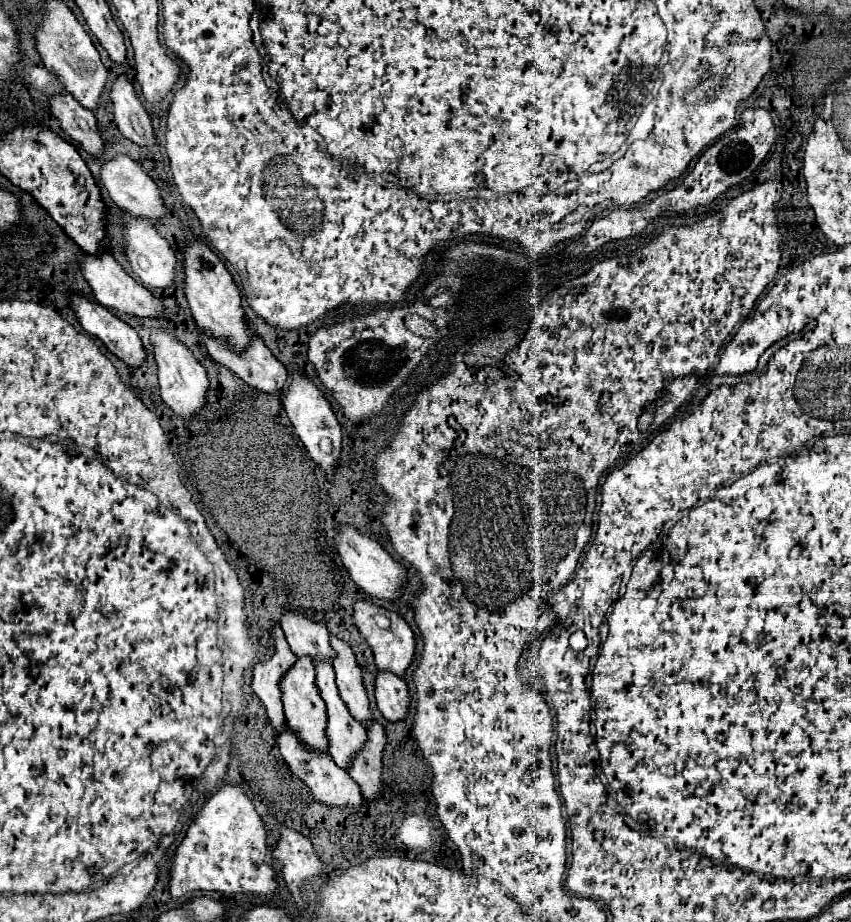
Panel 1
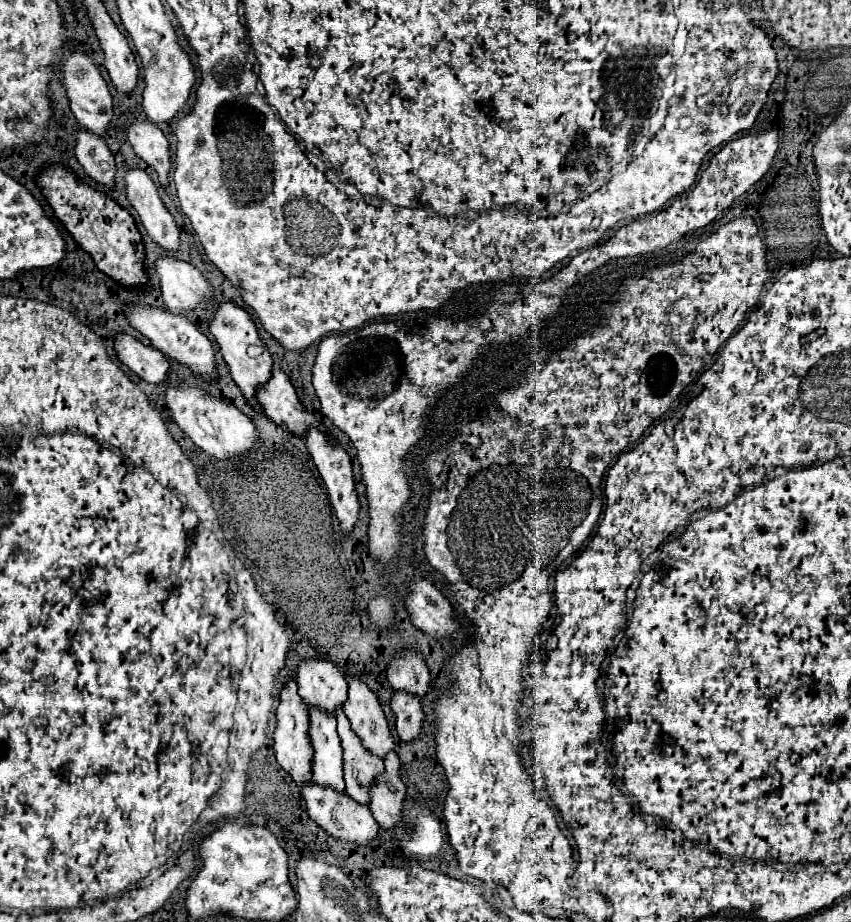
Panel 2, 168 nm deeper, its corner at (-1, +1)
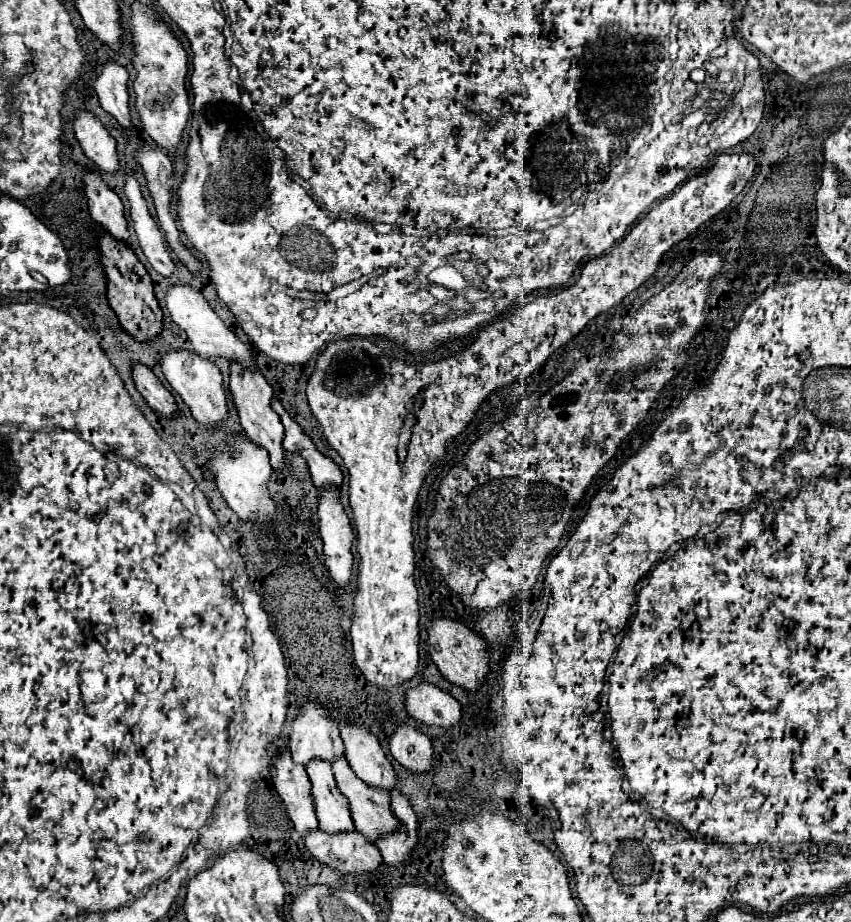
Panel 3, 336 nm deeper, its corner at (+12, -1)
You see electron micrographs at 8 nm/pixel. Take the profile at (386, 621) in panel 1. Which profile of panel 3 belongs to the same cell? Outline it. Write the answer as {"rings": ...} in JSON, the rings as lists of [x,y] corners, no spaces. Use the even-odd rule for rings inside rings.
{"rings":[[[427,682],[405,690],[405,710],[415,720],[441,728],[449,728],[461,718],[459,702],[445,690]]]}

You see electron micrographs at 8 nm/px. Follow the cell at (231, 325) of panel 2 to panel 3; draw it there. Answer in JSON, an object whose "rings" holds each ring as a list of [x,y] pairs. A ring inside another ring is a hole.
{"rings":[[[231,362],[229,366],[229,392],[231,392],[231,398],[233,398],[233,404],[237,408],[237,414],[239,414],[239,424],[243,426],[243,432],[253,440],[257,442],[259,446],[263,446],[267,452],[269,452],[269,460],[271,460],[271,466],[275,470],[281,470],[283,468],[283,446],[281,446],[281,440],[283,440],[283,424],[277,416],[277,412],[273,412],[271,408],[271,396],[273,396],[273,388],[267,384],[265,376],[261,374],[261,370],[245,370],[245,366],[237,366],[237,362]]]}

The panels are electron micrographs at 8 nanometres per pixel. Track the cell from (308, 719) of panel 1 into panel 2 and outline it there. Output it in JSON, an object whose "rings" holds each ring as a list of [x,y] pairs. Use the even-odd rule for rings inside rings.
{"rings":[[[310,712],[310,738],[314,746],[314,782],[344,792],[342,746],[336,734],[336,718]]]}

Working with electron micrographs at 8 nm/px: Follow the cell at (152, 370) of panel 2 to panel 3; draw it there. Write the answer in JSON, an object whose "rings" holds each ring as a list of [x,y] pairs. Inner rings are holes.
{"rings":[[[145,364],[133,366],[133,380],[137,390],[143,394],[145,402],[157,410],[161,416],[173,416],[177,412],[173,396],[165,390],[161,380],[155,376],[155,372]]]}

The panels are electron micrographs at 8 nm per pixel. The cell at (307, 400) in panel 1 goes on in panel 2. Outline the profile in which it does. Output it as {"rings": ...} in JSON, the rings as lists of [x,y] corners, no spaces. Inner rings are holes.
{"rings":[[[312,428],[308,434],[306,434],[306,446],[310,450],[310,456],[314,460],[314,464],[318,466],[318,472],[324,480],[324,484],[328,486],[328,498],[330,498],[330,504],[336,512],[336,518],[340,520],[340,528],[342,528],[342,534],[344,538],[350,538],[350,532],[358,520],[358,510],[360,510],[360,504],[358,504],[358,496],[356,496],[356,486],[354,486],[354,476],[352,476],[352,464],[348,460],[348,454],[346,450],[334,442],[334,444],[328,444],[328,438]]]}

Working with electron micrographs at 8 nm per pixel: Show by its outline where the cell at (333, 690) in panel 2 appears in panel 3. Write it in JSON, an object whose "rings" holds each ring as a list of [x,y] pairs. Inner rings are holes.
{"rings":[[[313,700],[297,704],[297,716],[289,732],[289,750],[299,764],[307,764],[311,758],[333,762],[343,754],[337,724],[325,706],[319,706]]]}

